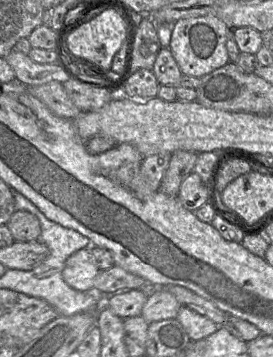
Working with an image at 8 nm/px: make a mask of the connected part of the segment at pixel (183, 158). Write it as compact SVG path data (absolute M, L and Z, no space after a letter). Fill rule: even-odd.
M176 151L171 154L169 165L160 185L160 191L170 197L177 197L182 181L194 170L198 153Z

